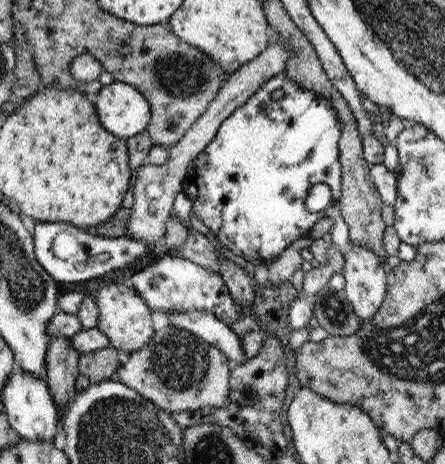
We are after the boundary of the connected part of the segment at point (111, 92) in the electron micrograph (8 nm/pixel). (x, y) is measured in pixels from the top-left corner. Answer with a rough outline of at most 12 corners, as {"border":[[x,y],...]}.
{"border":[[131,84],[104,85],[94,101],[121,139],[151,122],[151,103]]}

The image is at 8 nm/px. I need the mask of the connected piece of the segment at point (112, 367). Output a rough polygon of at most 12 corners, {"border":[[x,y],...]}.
{"border":[[108,346],[80,355],[79,374],[108,381],[118,362]]}

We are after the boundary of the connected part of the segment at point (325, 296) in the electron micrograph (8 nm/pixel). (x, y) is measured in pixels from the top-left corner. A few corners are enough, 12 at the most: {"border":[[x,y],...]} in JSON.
{"border":[[344,290],[312,296],[313,317],[330,337],[361,326]]}

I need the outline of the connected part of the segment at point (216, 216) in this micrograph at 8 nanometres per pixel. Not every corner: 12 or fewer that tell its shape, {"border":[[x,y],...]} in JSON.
{"border":[[286,72],[182,192],[229,252],[276,261],[342,198],[343,124]]}

